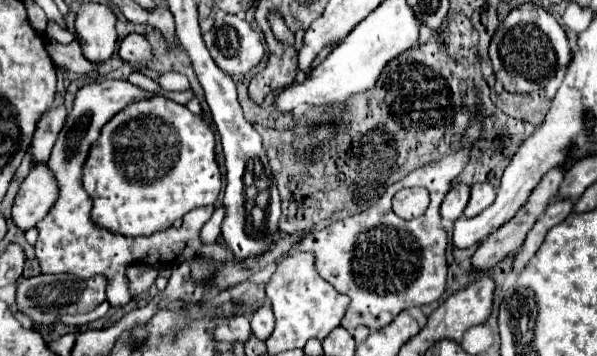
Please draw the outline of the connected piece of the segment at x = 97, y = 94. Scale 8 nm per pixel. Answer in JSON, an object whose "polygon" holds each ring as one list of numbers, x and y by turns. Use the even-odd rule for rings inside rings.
{"polygon":[[104,80,98,84,86,84,76,92,76,100,74,100,74,108,66,118,64,130,60,132,60,138,56,140,56,146,50,154,48,166,50,170,54,170,54,162,84,162,88,156,88,150,92,146,92,142,98,138,100,128,120,110,124,110,128,104,132,102,140,102,140,100,150,100,154,98,156,92,148,92,142,90,140,86,130,84,128,80]]}

